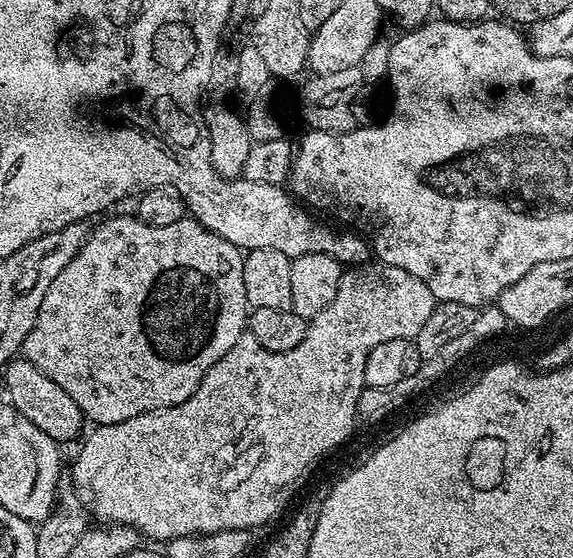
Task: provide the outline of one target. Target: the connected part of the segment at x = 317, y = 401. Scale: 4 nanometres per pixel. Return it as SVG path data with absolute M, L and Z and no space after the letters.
M379 261L349 266L344 272L342 281L338 281L338 293L334 293L334 301L330 301L330 305L326 305L326 309L322 309L322 313L318 313L318 317L308 320L306 337L302 337L302 341L299 345L294 345L294 349L290 349L286 353L274 353L270 349L262 349L262 345L258 345L258 341L254 341L254 337L250 334L245 333L242 337L238 337L238 341L234 341L230 353L226 353L226 357L222 357L222 361L218 361L218 365L214 365L205 373L196 392L186 401L173 407L142 413L138 417L130 417L130 421L122 421L114 425L93 426L92 432L88 431L83 436L84 444L81 445L80 452L77 453L76 460L73 461L72 468L70 468L72 482L81 492L86 493L91 514L95 518L97 515L101 519L99 520L101 524L130 527L139 532L145 540L148 538L169 541L188 536L221 535L228 531L251 532L252 527L260 527L263 523L278 518L287 509L288 502L299 493L300 486L311 477L312 470L335 447L342 446L351 437L352 430L355 429L356 423L358 424L359 397L365 388L366 357L370 357L370 353L382 341L415 340L418 329L422 329L422 325L426 325L437 302L438 300L430 293L430 289L426 289L426 285L422 285L422 281L418 281L418 277L406 273L406 269L394 269Z

